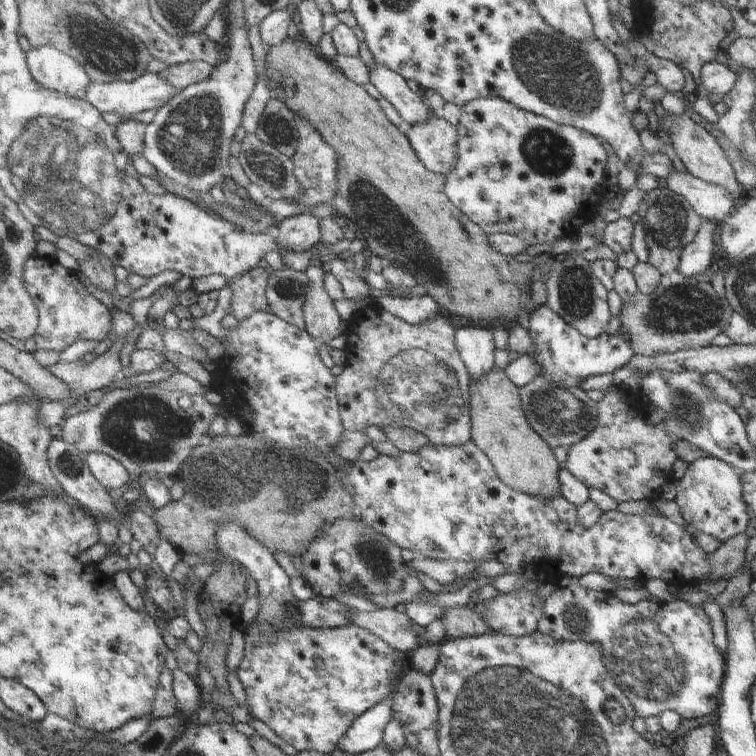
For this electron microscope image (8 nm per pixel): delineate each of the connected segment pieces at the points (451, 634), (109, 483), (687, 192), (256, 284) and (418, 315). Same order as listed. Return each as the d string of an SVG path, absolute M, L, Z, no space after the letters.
M466 607L447 608L446 612L438 618L445 627L448 638L468 638L495 632L488 626L483 614L477 614Z
M104 453L86 454L86 462L90 472L106 488L121 488L127 480L134 480L129 472L115 459Z
M674 168L665 177L667 188L680 195L686 204L701 218L720 223L744 197L735 199L728 191L698 180L689 172L677 172Z
M256 267L239 279L228 280L232 292L228 313L239 322L260 311L270 312L266 296L269 278L270 273Z
M375 292L373 294L373 298L377 300L377 303L380 305L379 308L383 308L383 310L387 310L387 312L391 312L393 316L397 316L397 318L401 318L401 320L405 320L407 324L420 324L425 321L429 321L432 318L435 318L439 315L441 311L440 306L426 294L418 295L412 298L406 297L393 297L384 292Z

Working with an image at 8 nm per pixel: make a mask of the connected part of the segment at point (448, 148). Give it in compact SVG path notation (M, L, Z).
M432 116L425 123L403 128L425 167L447 177L458 164L460 132L447 120Z

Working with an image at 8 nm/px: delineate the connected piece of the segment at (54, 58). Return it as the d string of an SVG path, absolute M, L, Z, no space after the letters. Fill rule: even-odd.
M44 45L27 51L26 59L37 83L71 97L85 97L86 87L92 81L74 57L55 46Z

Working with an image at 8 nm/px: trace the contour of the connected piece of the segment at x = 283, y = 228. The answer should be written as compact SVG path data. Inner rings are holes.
M302 214L280 219L276 229L276 240L283 251L300 253L312 249L322 242L320 220L313 214Z

